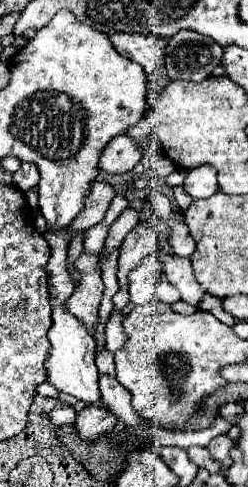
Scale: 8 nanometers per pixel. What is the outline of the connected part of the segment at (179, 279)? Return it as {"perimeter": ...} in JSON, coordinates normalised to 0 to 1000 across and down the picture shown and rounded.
{"perimeter":[[[645,513],[637,526],[661,538],[661,554],[669,554],[677,575],[726,595],[734,616],[774,624],[774,628],[790,628],[815,616],[823,595],[815,595],[815,587],[798,583],[790,567],[782,567],[766,534],[758,530],[726,530],[710,522],[685,522],[685,517],[661,517],[661,513]]]}

